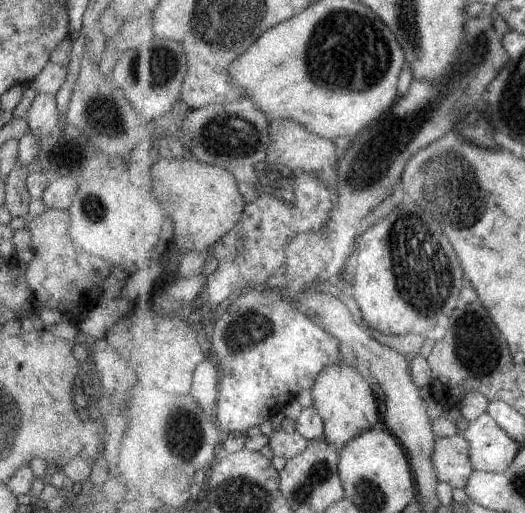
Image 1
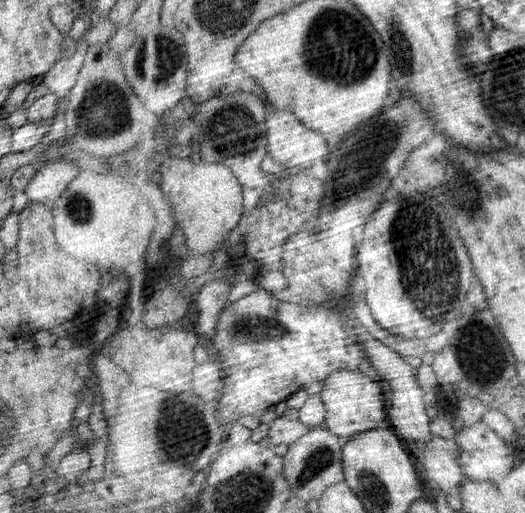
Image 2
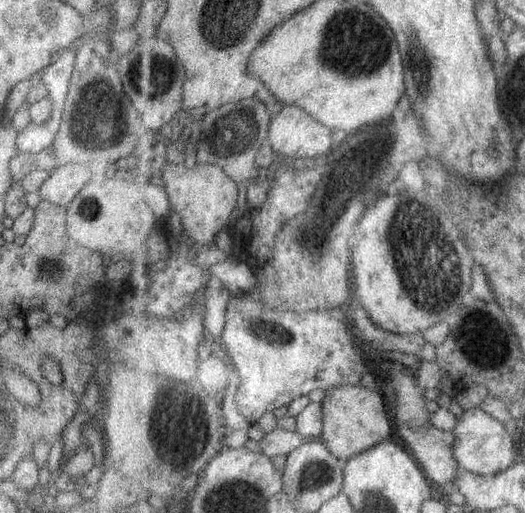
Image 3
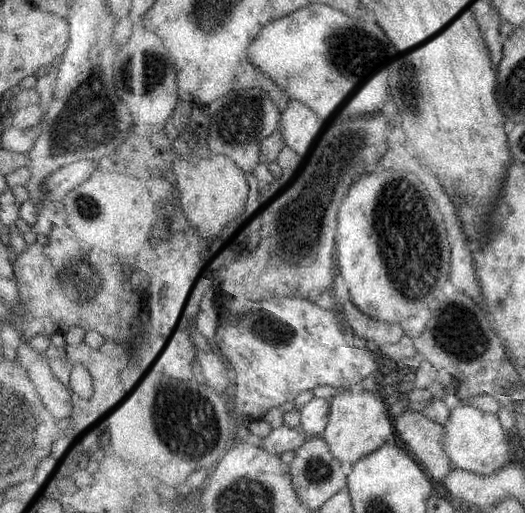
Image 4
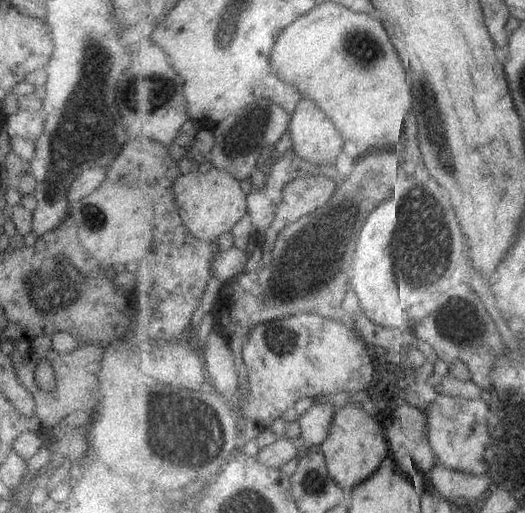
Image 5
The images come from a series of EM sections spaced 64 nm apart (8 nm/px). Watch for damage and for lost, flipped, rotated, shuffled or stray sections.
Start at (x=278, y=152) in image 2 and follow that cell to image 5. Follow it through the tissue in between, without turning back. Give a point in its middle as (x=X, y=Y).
(x=313, y=134)

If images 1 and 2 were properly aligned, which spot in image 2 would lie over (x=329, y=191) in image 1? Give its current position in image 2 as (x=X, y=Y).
(x=323, y=191)

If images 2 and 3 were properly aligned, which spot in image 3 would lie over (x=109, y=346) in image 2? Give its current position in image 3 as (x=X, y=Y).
(x=107, y=327)

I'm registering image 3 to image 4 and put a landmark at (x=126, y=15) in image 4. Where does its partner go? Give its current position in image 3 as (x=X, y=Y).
(x=137, y=18)

